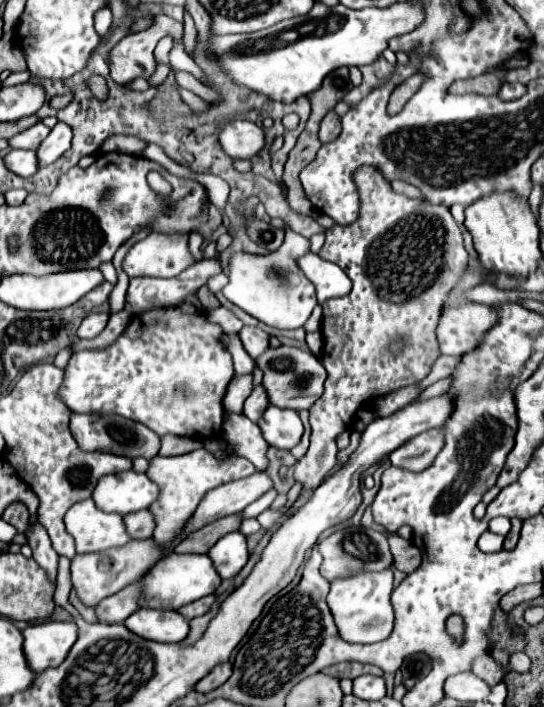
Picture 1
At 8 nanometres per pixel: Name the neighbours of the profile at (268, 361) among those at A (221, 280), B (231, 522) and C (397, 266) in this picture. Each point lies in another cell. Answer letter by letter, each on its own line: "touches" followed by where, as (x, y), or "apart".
A: apart
B: apart
C: touches (323, 384)

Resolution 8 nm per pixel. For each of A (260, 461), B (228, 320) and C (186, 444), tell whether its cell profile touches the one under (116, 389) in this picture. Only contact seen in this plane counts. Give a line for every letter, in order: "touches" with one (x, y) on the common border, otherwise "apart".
A: touches (222, 425)
B: touches (215, 323)
C: touches (182, 436)

